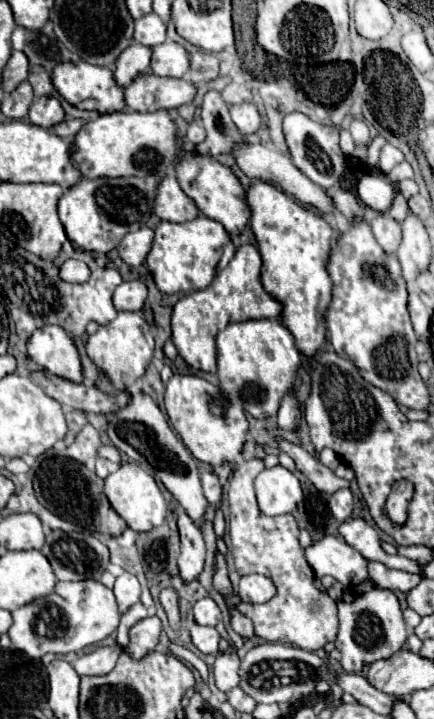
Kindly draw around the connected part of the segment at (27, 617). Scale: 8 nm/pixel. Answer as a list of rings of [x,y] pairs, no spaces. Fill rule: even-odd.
[[[82,580],[72,584],[72,602],[62,598],[60,594],[50,594],[38,598],[30,604],[24,604],[12,612],[14,624],[8,630],[12,644],[28,654],[30,658],[42,658],[46,652],[54,654],[68,654],[78,652],[90,644],[96,644],[108,638],[120,622],[120,612],[116,608],[116,600],[110,588],[106,588],[98,580]]]

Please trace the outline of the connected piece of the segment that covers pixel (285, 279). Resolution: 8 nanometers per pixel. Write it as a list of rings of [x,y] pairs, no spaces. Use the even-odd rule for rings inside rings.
[[[262,180],[246,188],[246,202],[252,214],[250,228],[262,256],[262,284],[270,296],[282,302],[284,310],[280,322],[296,338],[296,348],[312,356],[326,340],[324,310],[332,296],[332,280],[326,272],[326,262],[334,230],[322,216],[300,206],[292,196]]]

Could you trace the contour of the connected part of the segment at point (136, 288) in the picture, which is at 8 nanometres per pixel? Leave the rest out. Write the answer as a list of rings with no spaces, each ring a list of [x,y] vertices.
[[[140,280],[122,282],[114,292],[114,306],[116,306],[116,310],[138,312],[138,310],[142,310],[146,296],[148,296],[148,290],[146,290],[144,282],[140,282]]]

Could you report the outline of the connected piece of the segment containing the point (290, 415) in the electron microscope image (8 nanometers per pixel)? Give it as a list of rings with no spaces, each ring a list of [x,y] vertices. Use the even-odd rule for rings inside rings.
[[[286,394],[280,404],[280,410],[278,410],[278,426],[286,428],[286,430],[296,428],[298,420],[300,420],[300,408],[298,408],[296,400],[292,398],[292,394]]]

